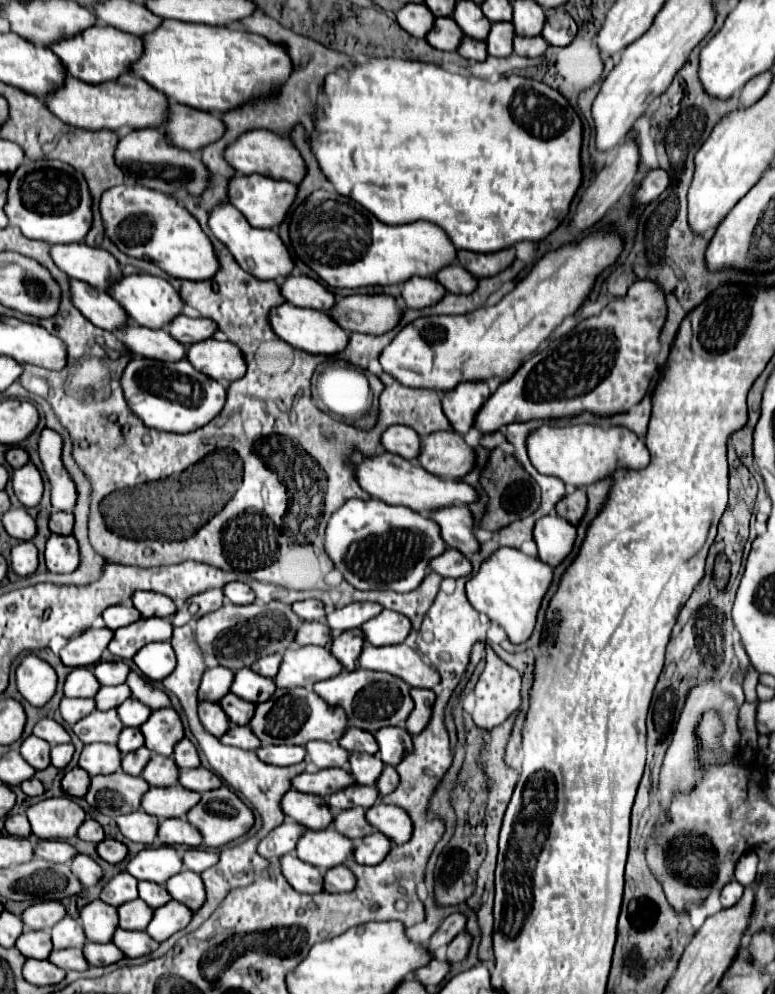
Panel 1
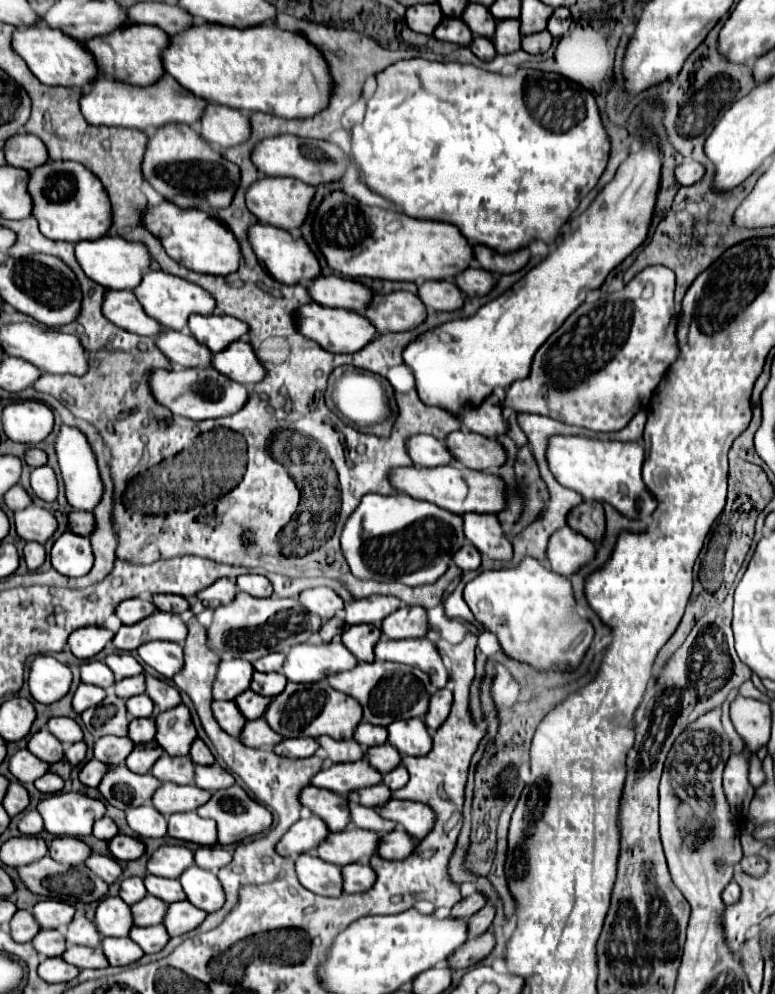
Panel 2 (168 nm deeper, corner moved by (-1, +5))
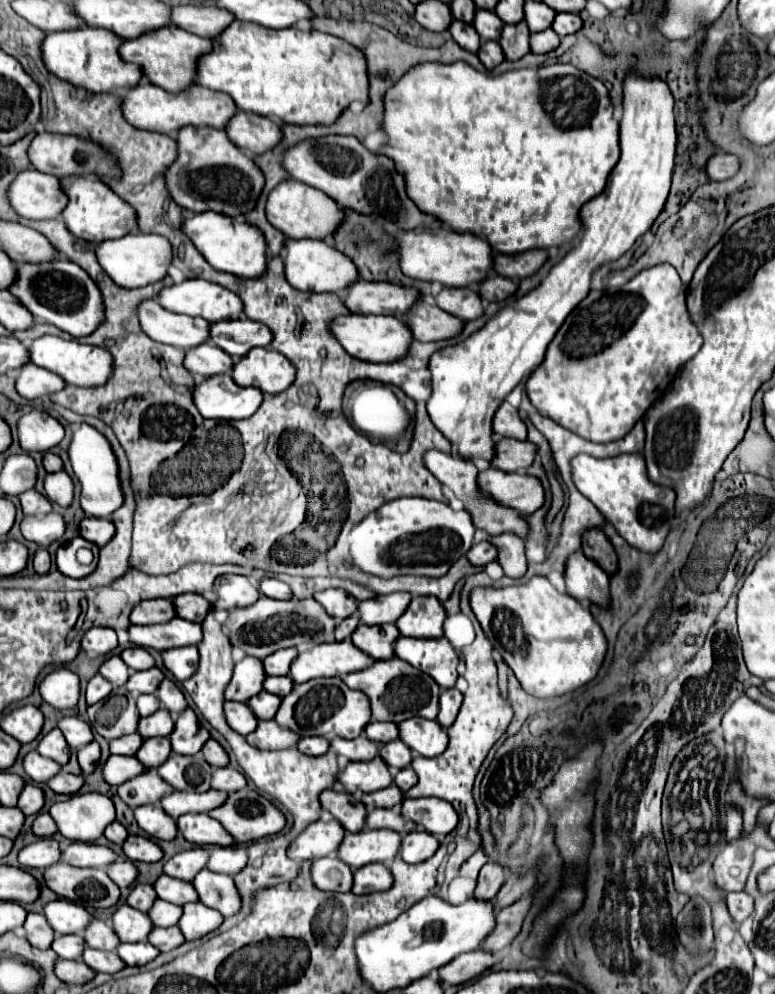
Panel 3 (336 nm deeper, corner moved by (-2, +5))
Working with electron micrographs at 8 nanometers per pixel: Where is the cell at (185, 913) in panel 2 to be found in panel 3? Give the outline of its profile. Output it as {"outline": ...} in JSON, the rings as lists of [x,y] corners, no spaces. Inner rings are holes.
{"outline":[[[198,901],[198,903],[184,905],[184,915],[178,927],[184,933],[184,937],[192,941],[192,939],[202,939],[204,935],[216,931],[222,921],[224,921],[224,915],[220,915],[220,911],[210,909]]]}

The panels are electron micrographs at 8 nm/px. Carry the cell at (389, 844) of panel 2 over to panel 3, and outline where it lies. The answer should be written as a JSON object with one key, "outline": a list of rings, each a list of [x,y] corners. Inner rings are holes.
{"outline":[[[412,831],[412,833],[404,835],[404,839],[402,839],[400,857],[406,863],[422,863],[434,855],[438,845],[440,843],[438,843],[436,835],[432,835],[428,831]]]}

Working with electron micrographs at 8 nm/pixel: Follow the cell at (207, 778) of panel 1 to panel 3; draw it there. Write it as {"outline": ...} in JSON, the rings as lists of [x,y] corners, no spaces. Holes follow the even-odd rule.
{"outline":[[[232,767],[216,769],[212,775],[212,789],[218,789],[218,791],[230,793],[230,791],[244,789],[246,785],[248,785],[246,777],[238,769],[232,769]]]}

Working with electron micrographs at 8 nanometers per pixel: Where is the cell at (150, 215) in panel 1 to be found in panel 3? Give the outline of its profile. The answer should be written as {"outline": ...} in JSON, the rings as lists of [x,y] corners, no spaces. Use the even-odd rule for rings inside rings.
{"outline":[[[214,211],[196,213],[194,217],[188,215],[184,221],[184,231],[196,245],[196,249],[206,257],[206,261],[218,269],[232,273],[236,277],[260,277],[266,271],[266,239],[258,227],[252,227],[246,221],[218,215]]]}

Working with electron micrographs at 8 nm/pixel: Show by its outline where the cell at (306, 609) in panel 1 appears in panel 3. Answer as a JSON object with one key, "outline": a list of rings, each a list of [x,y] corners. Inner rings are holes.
{"outline":[[[326,589],[314,595],[314,599],[326,609],[328,615],[336,619],[346,619],[356,611],[356,599],[348,595],[344,589]]]}

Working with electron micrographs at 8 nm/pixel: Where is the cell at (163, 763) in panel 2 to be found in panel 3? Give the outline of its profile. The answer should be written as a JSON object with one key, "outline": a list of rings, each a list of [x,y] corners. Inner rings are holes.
{"outline":[[[172,753],[166,763],[158,767],[160,777],[178,791],[208,791],[212,765],[202,755],[176,755]]]}

